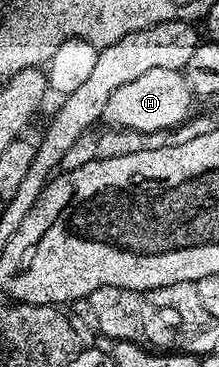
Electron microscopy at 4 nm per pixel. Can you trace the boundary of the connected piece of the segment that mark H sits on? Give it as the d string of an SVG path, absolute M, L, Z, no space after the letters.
M153 67L137 79L129 79L125 87L117 87L105 103L102 124L117 129L136 129L142 133L173 129L192 116L193 94L186 76L180 70L169 67Z

